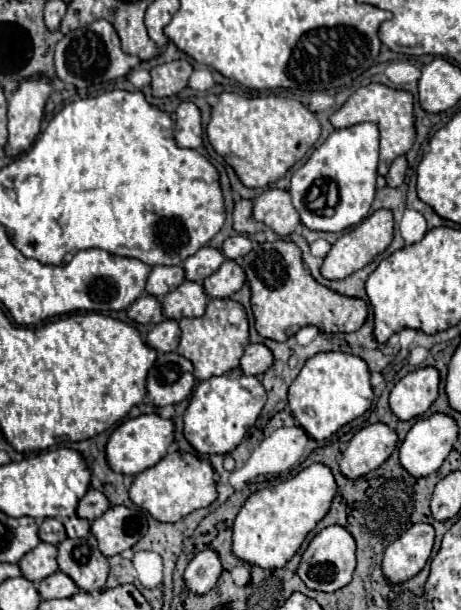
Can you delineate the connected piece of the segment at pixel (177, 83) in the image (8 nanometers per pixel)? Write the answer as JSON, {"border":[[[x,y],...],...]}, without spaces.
{"border":[[[176,59],[154,67],[150,73],[152,73],[152,95],[170,97],[188,85],[188,79],[192,75],[192,65],[186,59]]]}

